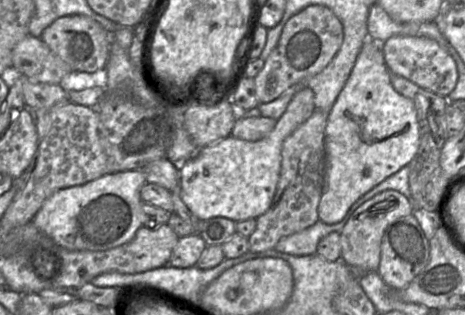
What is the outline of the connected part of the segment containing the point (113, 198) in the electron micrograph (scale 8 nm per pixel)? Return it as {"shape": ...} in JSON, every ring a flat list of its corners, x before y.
{"shape":[[134,169,60,189,45,200,32,223,56,244,71,251,105,251,121,246,144,225,140,191,145,183,142,169]]}

